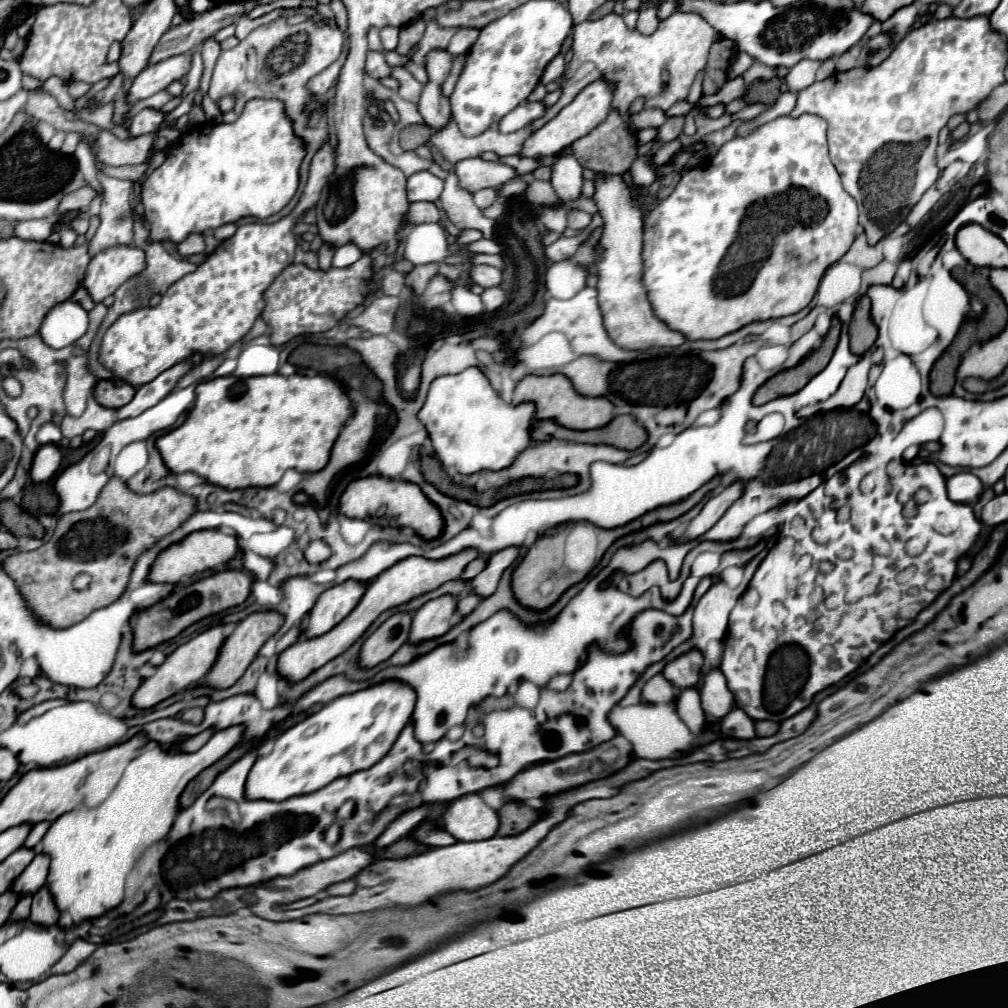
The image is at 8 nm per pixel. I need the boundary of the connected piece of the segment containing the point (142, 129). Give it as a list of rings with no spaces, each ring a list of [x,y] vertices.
[[[144,108],[142,112],[136,114],[136,120],[130,122],[130,134],[132,136],[142,136],[142,134],[150,134],[150,132],[158,132],[160,126],[166,122],[166,114],[160,110],[152,110],[152,108]]]

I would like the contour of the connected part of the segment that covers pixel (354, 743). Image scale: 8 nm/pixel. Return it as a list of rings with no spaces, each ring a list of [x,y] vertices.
[[[384,682],[384,684],[372,686],[372,688],[348,694],[348,696],[340,696],[340,698],[324,704],[322,708],[314,710],[304,720],[300,720],[300,722],[292,724],[288,730],[280,732],[278,738],[274,740],[272,752],[268,756],[260,756],[256,760],[256,764],[252,766],[248,780],[246,780],[246,798],[252,798],[252,800],[266,798],[266,800],[282,802],[292,796],[316,792],[336,778],[342,778],[352,772],[374,766],[392,748],[400,730],[410,720],[414,702],[416,702],[416,694],[410,686],[400,684],[400,682]]]

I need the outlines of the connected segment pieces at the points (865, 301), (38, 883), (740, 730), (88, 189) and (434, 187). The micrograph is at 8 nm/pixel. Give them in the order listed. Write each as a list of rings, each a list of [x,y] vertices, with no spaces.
[[[862,296],[856,304],[852,322],[850,322],[850,350],[854,354],[864,354],[866,350],[872,348],[876,342],[878,328],[872,322],[870,316],[870,298]]]
[[[36,854],[34,860],[24,868],[24,872],[16,876],[16,882],[12,882],[10,890],[20,890],[20,896],[34,894],[36,890],[40,890],[46,882],[48,864],[50,860],[46,854]]]
[[[734,708],[730,714],[722,718],[720,724],[722,736],[724,738],[734,738],[734,740],[748,740],[754,738],[754,720],[748,718],[740,708]]]
[[[84,186],[72,194],[68,194],[60,206],[58,206],[58,212],[72,212],[72,210],[86,210],[90,206],[90,202],[98,196],[98,192],[92,188],[92,186]]]
[[[428,170],[416,172],[408,178],[408,200],[410,202],[418,202],[418,200],[426,200],[426,202],[434,202],[444,188],[444,180],[440,180],[438,176],[434,176]]]

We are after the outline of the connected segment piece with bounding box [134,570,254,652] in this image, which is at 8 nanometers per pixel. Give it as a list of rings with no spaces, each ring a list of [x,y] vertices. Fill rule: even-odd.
[[[224,570],[224,572],[216,572],[208,578],[202,578],[190,586],[178,588],[176,592],[172,592],[158,604],[154,604],[138,614],[136,628],[134,628],[134,650],[140,652],[140,650],[152,648],[156,644],[162,644],[162,642],[178,636],[184,628],[188,628],[194,622],[242,604],[250,596],[252,582],[254,582],[254,578],[246,570]]]

